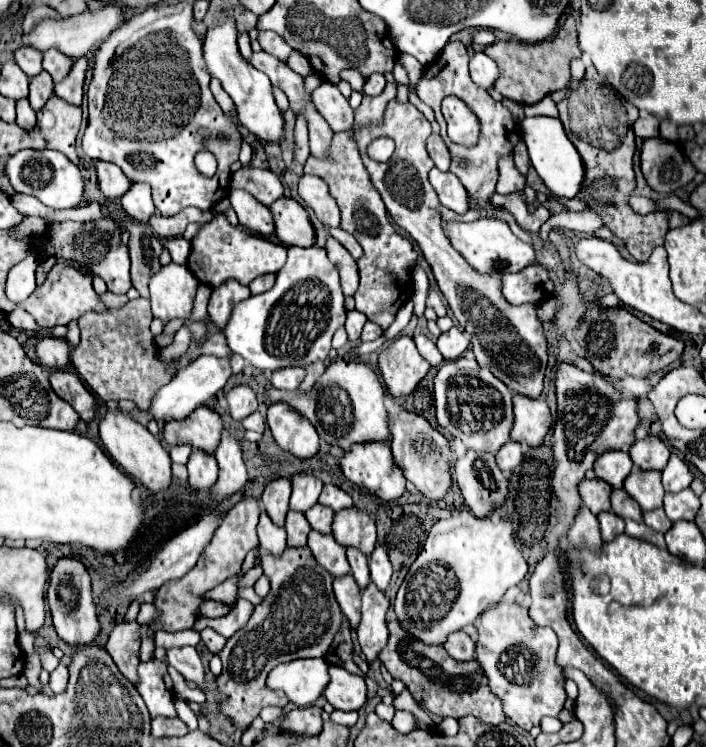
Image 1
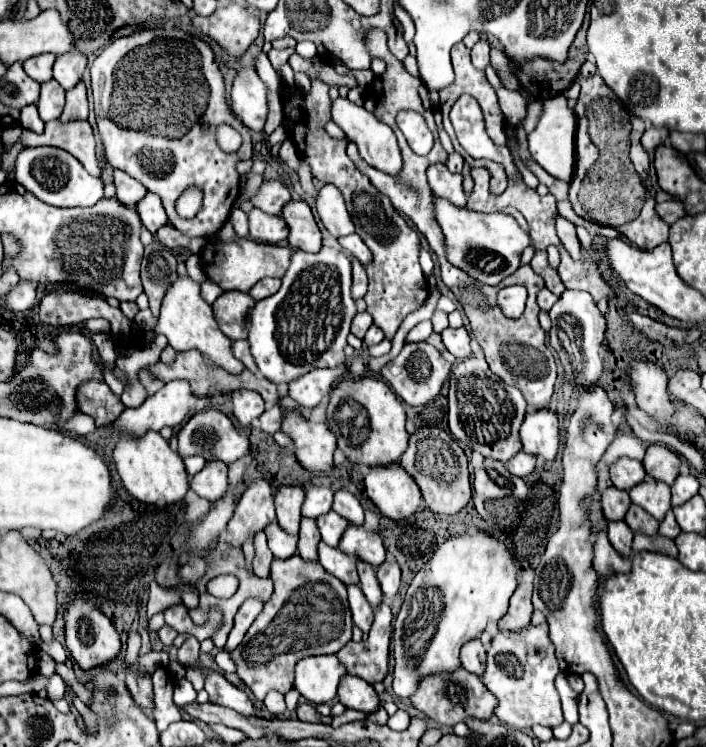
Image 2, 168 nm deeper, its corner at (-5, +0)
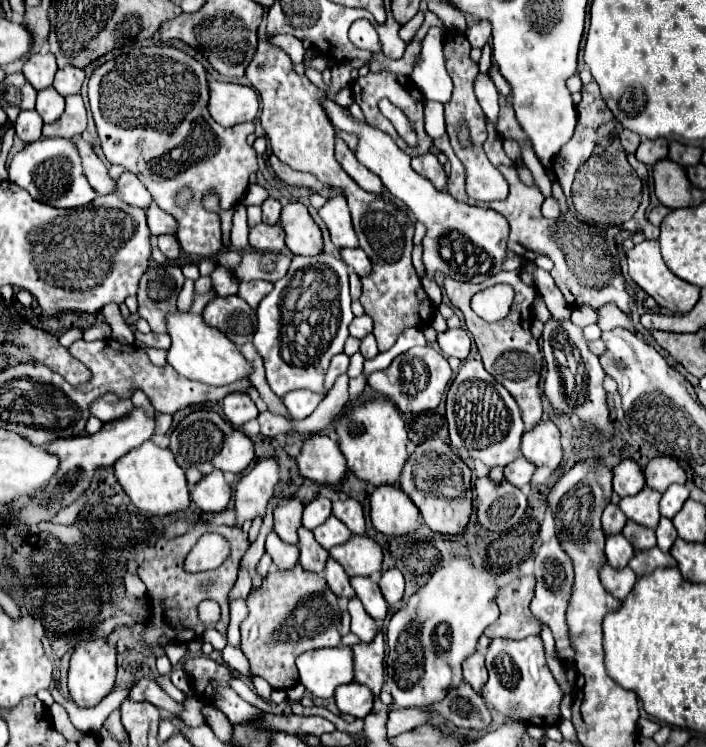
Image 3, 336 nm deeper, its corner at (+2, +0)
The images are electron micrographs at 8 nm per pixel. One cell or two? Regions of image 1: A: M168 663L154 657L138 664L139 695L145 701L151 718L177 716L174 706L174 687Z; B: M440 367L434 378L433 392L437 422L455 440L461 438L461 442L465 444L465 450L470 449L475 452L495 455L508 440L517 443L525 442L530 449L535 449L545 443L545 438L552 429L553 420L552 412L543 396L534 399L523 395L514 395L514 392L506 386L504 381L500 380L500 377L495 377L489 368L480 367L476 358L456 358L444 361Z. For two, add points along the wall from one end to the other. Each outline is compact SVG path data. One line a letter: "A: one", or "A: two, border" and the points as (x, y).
A: one
B: two, border (514, 395), (511, 398), (513, 421), (509, 430), (509, 439)

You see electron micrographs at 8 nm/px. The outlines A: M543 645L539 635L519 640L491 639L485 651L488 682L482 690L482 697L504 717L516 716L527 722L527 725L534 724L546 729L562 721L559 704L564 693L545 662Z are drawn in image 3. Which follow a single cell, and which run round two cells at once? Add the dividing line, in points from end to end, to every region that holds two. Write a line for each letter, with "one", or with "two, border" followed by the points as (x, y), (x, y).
A: one

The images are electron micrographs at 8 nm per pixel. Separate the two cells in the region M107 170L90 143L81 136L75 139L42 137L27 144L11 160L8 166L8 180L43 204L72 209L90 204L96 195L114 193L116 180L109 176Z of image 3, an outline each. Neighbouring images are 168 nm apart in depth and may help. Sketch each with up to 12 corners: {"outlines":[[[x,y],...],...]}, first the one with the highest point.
{"outlines":[[[81,136],[74,139],[96,195],[114,193],[116,180]],[[40,138],[8,180],[43,204],[79,208],[96,197],[74,139]]]}

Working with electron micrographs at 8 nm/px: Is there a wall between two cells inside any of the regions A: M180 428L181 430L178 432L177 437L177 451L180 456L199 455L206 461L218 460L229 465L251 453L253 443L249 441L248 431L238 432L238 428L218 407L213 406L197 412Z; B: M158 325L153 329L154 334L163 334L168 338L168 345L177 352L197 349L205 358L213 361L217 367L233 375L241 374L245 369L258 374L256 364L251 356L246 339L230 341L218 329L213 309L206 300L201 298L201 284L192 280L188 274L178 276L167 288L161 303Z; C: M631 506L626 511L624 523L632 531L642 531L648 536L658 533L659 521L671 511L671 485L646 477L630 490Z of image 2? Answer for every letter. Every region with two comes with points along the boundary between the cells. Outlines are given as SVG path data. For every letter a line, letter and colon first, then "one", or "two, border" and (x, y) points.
A: one
B: two, border (231, 341), (231, 353), (245, 368)
C: two, border (631, 503), (640, 505), (658, 521)

